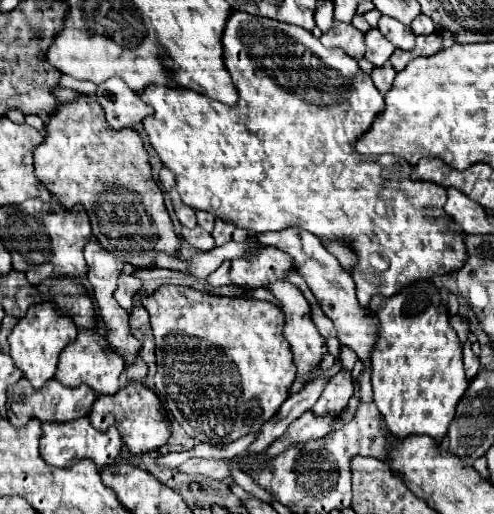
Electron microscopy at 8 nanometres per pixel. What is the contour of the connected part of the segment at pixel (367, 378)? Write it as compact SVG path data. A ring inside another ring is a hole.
M283 229L281 233L263 233L257 235L257 239L263 245L281 249L285 253L289 253L297 265L299 275L307 281L309 289L313 291L313 295L317 297L323 313L335 323L337 329L337 339L351 347L357 357L363 361L365 369L361 371L361 375L357 377L359 383L359 401L367 403L373 399L371 393L371 351L373 345L377 341L377 321L373 321L373 313L369 313L369 307L361 307L357 297L355 297L355 281L349 273L345 273L345 269L341 267L341 263L323 247L321 241L317 241L317 237L313 237L313 233L305 233L305 229Z

